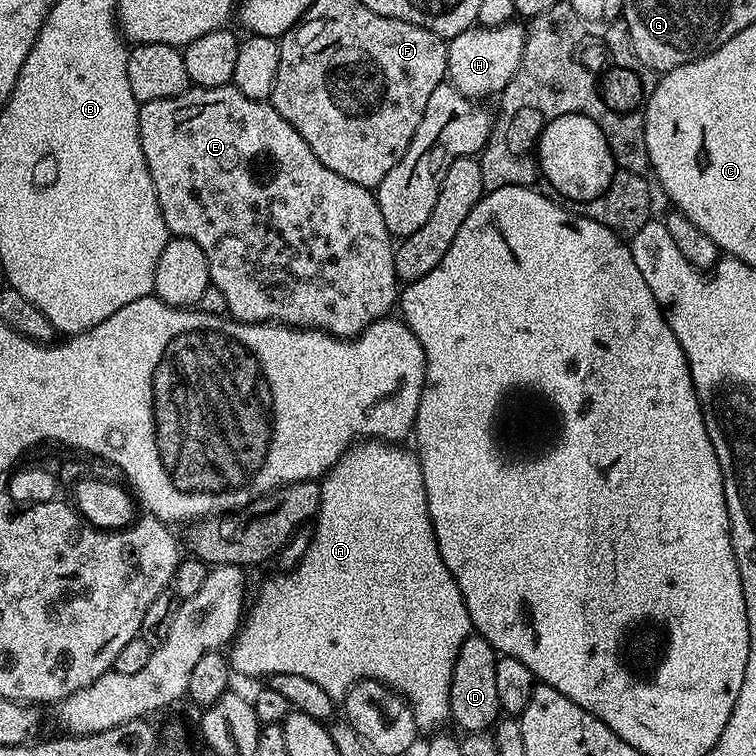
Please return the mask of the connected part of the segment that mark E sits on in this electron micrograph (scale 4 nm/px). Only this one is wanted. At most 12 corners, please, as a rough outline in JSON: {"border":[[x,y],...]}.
{"border":[[268,100],[140,105],[172,236],[243,324],[398,300],[373,189]]}

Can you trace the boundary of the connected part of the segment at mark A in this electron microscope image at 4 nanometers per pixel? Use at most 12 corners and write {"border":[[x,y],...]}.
{"border":[[364,438],[230,646],[449,723],[473,635],[419,459]]}

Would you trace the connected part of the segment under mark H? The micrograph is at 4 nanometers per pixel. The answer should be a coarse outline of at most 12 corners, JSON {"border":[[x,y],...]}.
{"border":[[525,25],[447,41],[447,83],[495,97],[518,70]]}

